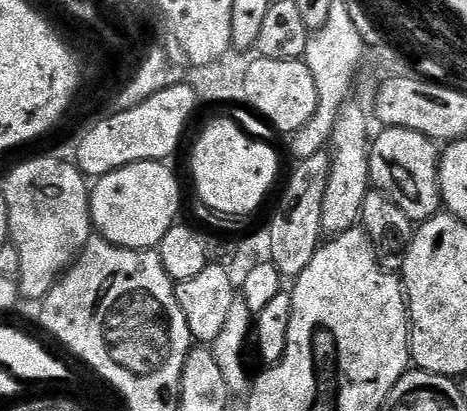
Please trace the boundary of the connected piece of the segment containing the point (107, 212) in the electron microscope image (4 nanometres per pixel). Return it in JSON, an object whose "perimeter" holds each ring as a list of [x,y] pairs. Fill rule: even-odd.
{"perimeter":[[[138,162],[137,164],[129,164],[120,170],[109,172],[105,176],[94,179],[93,185],[90,187],[91,192],[91,224],[92,227],[102,236],[107,242],[117,244],[121,248],[133,248],[134,250],[149,250],[158,247],[160,240],[165,236],[165,232],[169,232],[169,228],[176,225],[179,214],[179,182],[175,179],[173,171],[163,162]]]}

